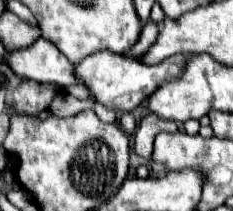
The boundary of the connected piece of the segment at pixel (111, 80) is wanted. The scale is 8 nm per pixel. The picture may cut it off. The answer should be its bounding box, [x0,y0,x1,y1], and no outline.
[76,50,186,112]

